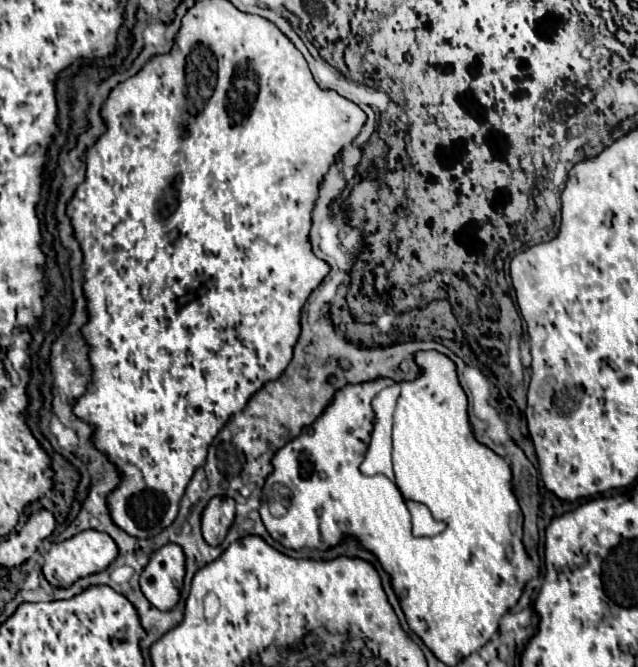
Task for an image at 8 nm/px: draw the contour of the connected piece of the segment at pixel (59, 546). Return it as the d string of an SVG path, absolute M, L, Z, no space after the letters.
M84 530L72 538L53 543L44 558L44 576L56 588L70 588L76 580L98 574L108 568L108 564L118 556L116 542L98 530Z

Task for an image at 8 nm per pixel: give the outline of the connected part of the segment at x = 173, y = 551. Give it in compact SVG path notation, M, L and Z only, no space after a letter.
M166 544L154 552L148 566L140 574L140 588L144 596L158 610L172 610L178 604L178 582L186 574L186 556L178 544Z

